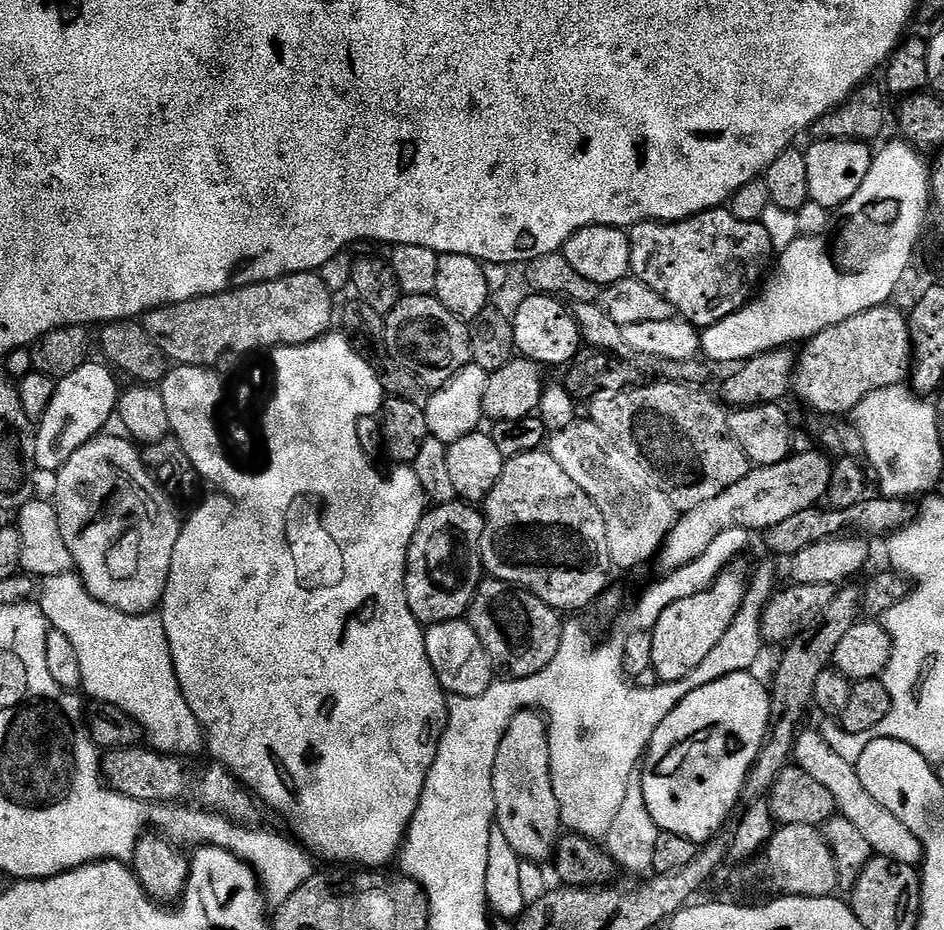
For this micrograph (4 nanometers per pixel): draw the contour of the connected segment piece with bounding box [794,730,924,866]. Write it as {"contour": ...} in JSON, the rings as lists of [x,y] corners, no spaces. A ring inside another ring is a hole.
{"contour":[[[801,731],[797,735],[794,764],[795,767],[806,770],[806,774],[810,774],[810,778],[815,778],[822,786],[826,786],[826,790],[830,790],[830,794],[834,794],[837,813],[845,816],[850,822],[854,822],[854,826],[866,838],[866,842],[870,842],[875,855],[889,856],[894,858],[894,862],[913,866],[919,865],[923,861],[924,848],[918,842],[918,838],[914,838],[914,834],[910,834],[910,830],[906,830],[906,826],[902,826],[902,822],[898,822],[898,818],[894,818],[894,814],[890,814],[890,810],[886,810],[886,806],[878,806],[878,802],[874,802],[874,798],[870,798],[870,794],[866,794],[856,773],[855,764],[846,762],[845,759],[834,754],[827,742],[821,738],[819,731]]]}

